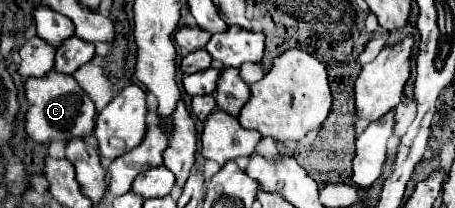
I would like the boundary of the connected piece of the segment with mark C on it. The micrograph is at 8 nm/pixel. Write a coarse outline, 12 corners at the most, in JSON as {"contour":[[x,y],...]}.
{"contour":[[74,77],[24,83],[36,143],[86,139],[94,103]]}

